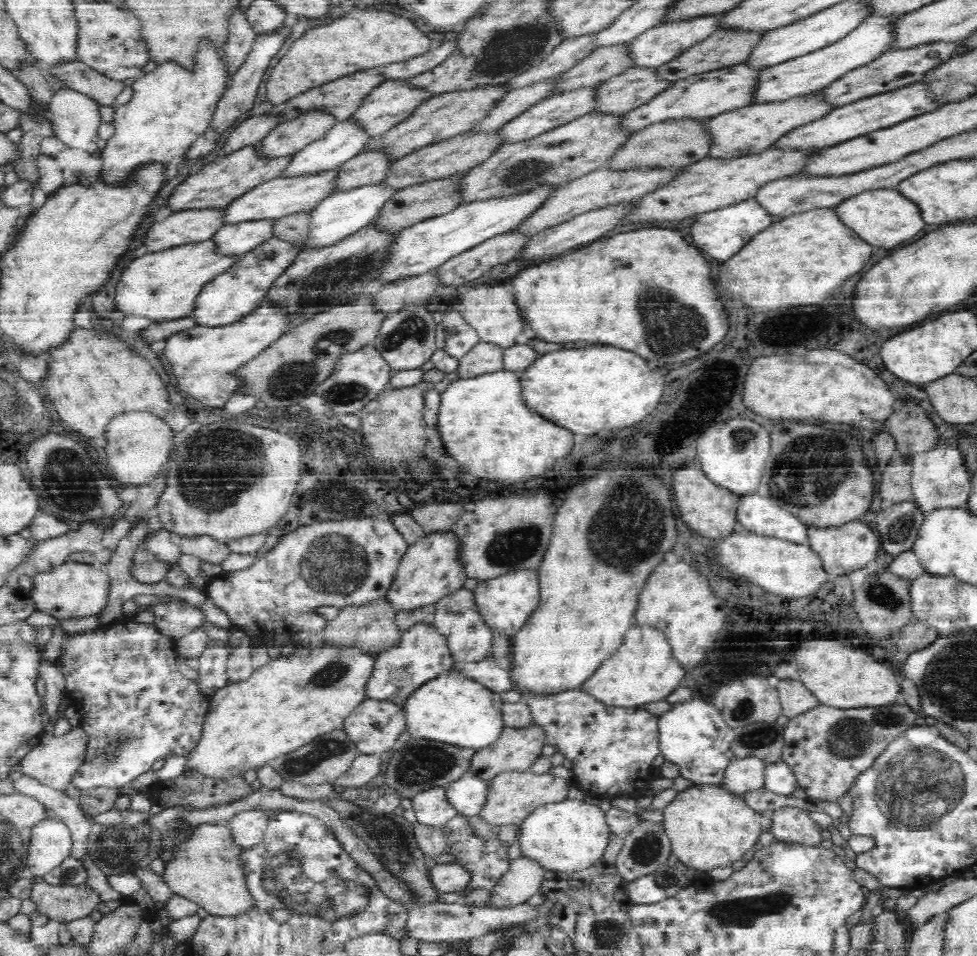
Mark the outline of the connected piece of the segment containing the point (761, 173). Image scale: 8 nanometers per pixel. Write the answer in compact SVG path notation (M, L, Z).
M772 145L757 153L744 156L720 157L708 156L691 164L690 170L678 176L674 182L658 188L640 199L634 216L629 222L646 222L646 220L672 220L672 218L690 218L694 215L719 209L741 200L755 198L760 188L782 178L804 175L808 164L818 158L824 147L780 147Z

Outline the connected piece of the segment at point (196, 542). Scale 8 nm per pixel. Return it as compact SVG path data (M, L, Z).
M210 534L180 535L178 545L182 553L214 564L221 564L230 554L226 543Z

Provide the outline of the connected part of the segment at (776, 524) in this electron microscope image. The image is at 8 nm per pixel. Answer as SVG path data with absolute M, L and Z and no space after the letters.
M756 492L742 495L737 522L739 530L746 530L750 534L772 536L795 543L809 540L809 525L800 522L793 512L776 506L774 499L768 495L763 497Z

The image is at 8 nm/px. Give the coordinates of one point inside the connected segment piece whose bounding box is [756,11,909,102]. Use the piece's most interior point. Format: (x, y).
(876, 35)

